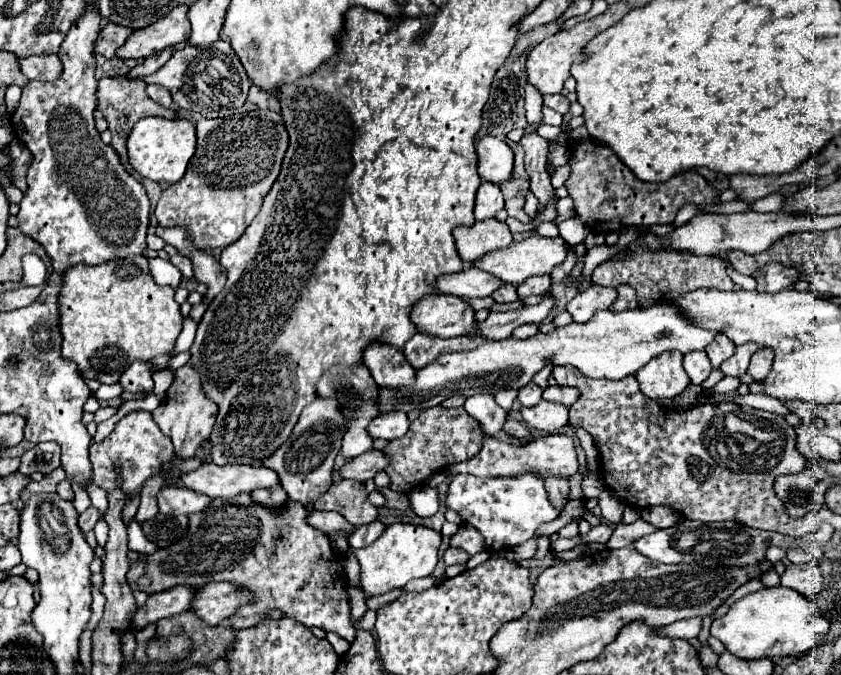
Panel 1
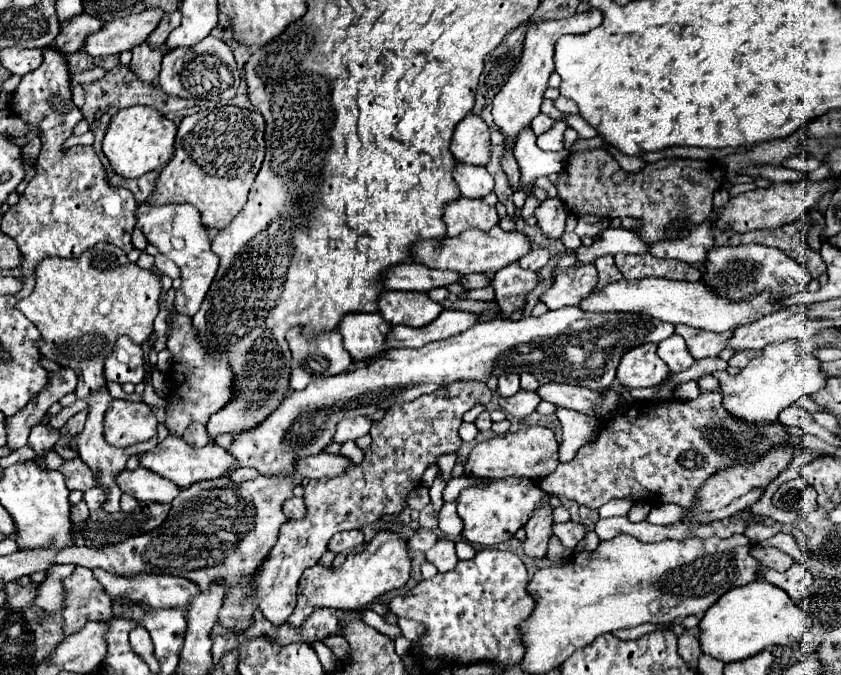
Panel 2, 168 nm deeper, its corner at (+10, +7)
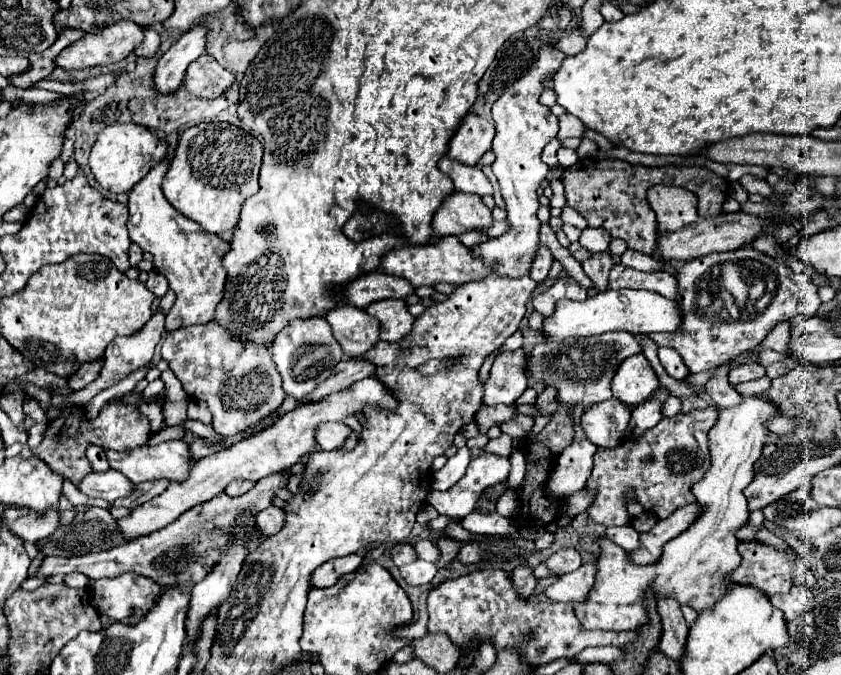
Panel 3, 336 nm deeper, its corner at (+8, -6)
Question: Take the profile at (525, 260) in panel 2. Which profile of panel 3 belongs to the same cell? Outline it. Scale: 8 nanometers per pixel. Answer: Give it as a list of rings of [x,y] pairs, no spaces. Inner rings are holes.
[[[540,247],[534,261],[532,261],[532,267],[530,267],[530,279],[534,279],[534,281],[546,279],[548,271],[552,267],[552,261],[554,261],[552,253],[546,247]]]

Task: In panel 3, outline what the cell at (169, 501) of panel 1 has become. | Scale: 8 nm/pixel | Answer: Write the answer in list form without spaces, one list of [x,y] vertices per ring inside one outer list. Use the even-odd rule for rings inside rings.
[[[108,469],[104,473],[90,473],[90,477],[80,481],[78,489],[88,497],[100,497],[112,503],[118,497],[130,497],[136,491],[136,485],[122,477],[122,473]]]

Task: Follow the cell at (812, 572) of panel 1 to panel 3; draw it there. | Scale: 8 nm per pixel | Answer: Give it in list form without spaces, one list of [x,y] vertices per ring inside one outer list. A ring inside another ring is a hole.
[[[794,585],[794,587],[790,589],[790,593],[786,593],[786,595],[780,595],[780,593],[778,593],[778,595],[772,595],[770,601],[772,601],[774,607],[778,607],[778,609],[784,613],[786,621],[792,621],[792,619],[796,619],[804,609],[810,607],[810,603],[812,603],[812,593],[810,593],[810,589],[806,589],[804,585]]]

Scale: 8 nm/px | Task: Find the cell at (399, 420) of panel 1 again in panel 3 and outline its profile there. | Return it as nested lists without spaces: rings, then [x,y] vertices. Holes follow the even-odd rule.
[[[330,423],[330,425],[322,425],[322,429],[318,429],[318,445],[324,451],[334,451],[334,449],[342,449],[346,437],[352,433],[352,429],[348,425],[338,425],[338,423]]]

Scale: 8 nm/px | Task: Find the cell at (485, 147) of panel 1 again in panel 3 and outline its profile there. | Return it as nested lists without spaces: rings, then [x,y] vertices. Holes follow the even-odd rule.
[[[468,113],[454,133],[448,157],[464,165],[478,165],[480,157],[492,147],[494,133],[496,129],[492,123],[480,119],[476,113]]]

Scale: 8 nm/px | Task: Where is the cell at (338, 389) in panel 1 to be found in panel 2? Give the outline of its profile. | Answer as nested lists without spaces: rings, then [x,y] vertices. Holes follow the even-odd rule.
[[[300,328],[288,330],[288,346],[292,348],[292,376],[290,388],[306,388],[312,378],[326,378],[330,374],[340,374],[352,364],[350,354],[342,346],[340,332],[324,332],[316,340],[300,336]]]

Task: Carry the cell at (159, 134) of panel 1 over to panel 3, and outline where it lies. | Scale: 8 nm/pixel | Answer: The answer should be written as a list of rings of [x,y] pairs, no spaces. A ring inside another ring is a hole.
[[[114,123],[108,125],[92,147],[90,169],[96,181],[112,193],[128,193],[140,179],[144,179],[150,169],[166,159],[166,143],[160,135],[152,133],[148,127],[136,123]]]

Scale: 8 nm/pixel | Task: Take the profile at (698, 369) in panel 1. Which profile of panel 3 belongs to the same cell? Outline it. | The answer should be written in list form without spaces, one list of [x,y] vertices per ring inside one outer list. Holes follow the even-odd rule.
[[[660,347],[660,349],[658,349],[658,357],[660,357],[660,363],[664,365],[664,369],[668,371],[668,375],[670,375],[670,377],[674,377],[674,379],[682,381],[682,379],[690,373],[690,371],[688,371],[688,367],[684,365],[684,361],[682,361],[680,353],[678,353],[678,351],[674,351],[672,347]]]

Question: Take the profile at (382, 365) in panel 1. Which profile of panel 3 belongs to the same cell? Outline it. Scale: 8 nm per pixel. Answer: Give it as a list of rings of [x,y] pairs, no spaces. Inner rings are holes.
[[[342,305],[342,309],[334,309],[326,321],[330,323],[342,351],[352,359],[374,349],[380,339],[380,321],[358,307]]]

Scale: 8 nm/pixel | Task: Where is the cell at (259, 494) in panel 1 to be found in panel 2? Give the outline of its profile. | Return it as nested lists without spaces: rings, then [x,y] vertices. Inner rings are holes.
[[[240,468],[236,472],[230,474],[232,482],[244,482],[244,480],[254,480],[258,476],[258,472],[254,468]]]

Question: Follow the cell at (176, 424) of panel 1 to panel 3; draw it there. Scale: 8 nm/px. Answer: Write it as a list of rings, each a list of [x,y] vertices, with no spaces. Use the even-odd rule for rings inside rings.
[[[212,321],[206,325],[190,325],[168,331],[162,345],[162,359],[168,361],[188,397],[208,403],[212,425],[222,437],[242,433],[242,429],[278,409],[286,397],[272,353],[238,341],[230,331]]]

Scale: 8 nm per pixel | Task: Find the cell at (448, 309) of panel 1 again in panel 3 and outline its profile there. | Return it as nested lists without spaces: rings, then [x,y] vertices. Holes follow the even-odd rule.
[[[402,299],[376,301],[366,307],[366,313],[382,323],[382,341],[402,341],[410,335],[414,317],[408,313],[408,305]]]

